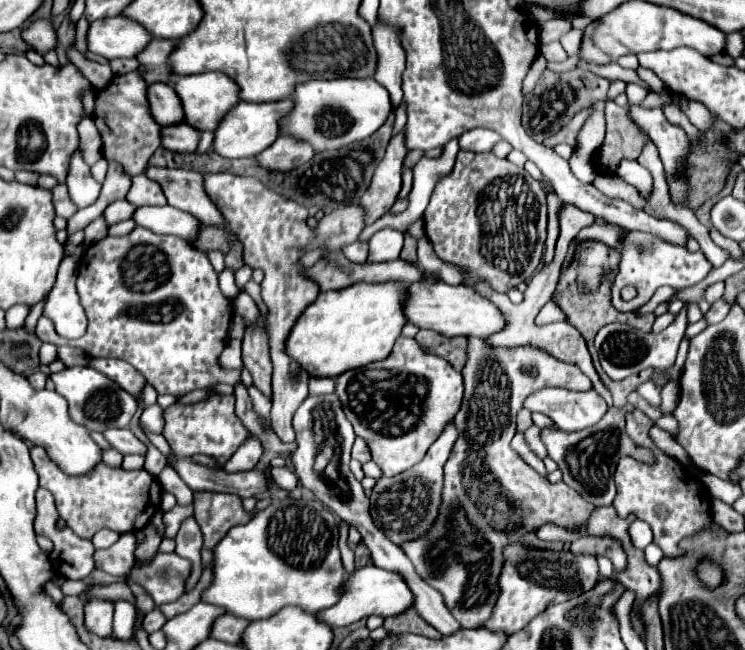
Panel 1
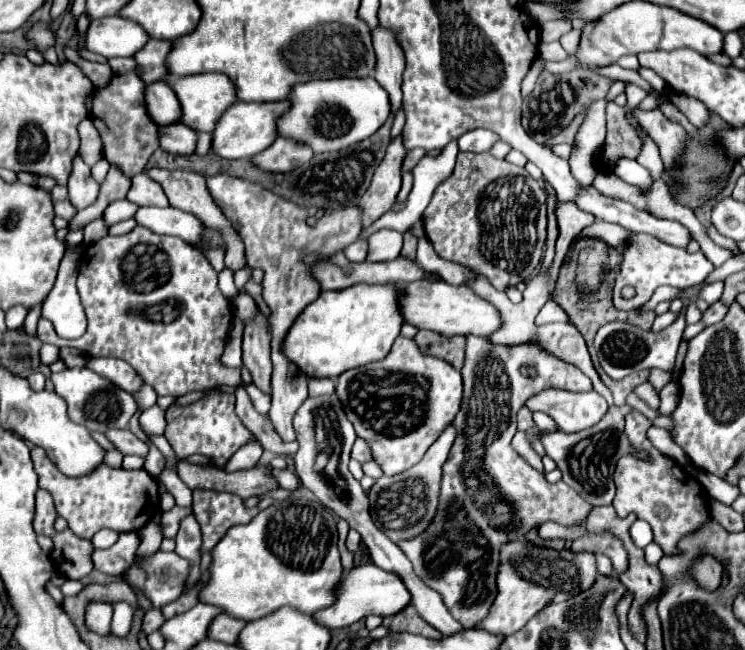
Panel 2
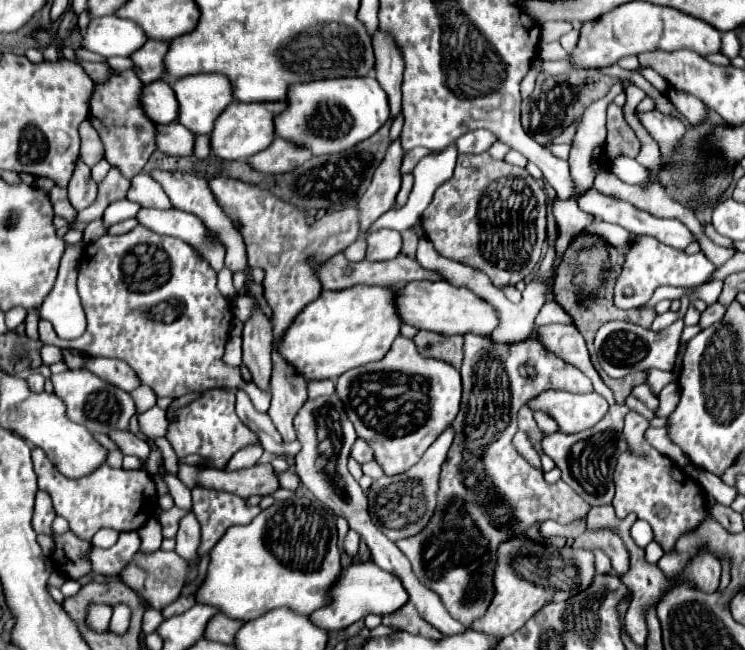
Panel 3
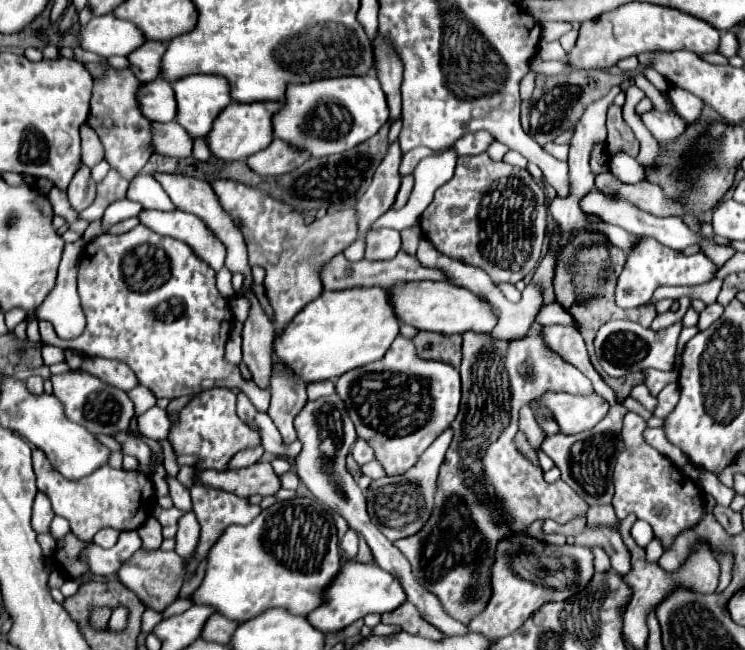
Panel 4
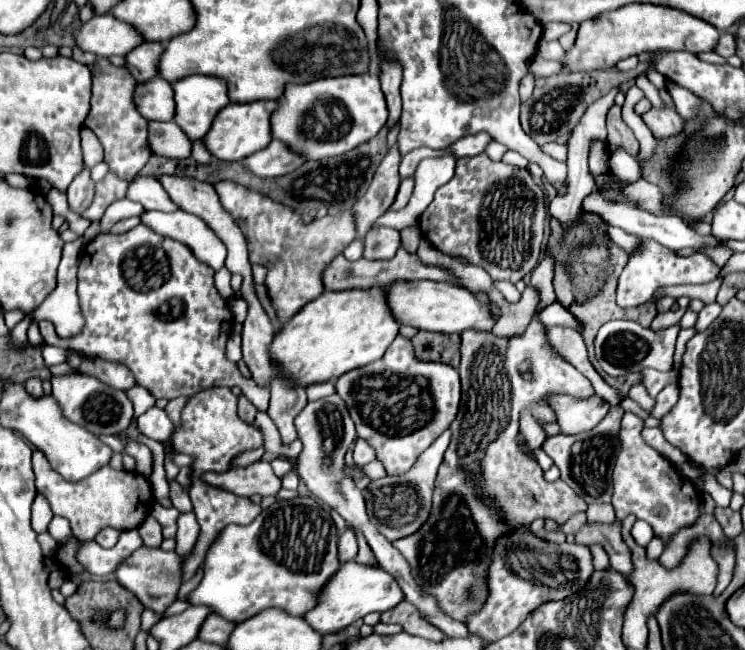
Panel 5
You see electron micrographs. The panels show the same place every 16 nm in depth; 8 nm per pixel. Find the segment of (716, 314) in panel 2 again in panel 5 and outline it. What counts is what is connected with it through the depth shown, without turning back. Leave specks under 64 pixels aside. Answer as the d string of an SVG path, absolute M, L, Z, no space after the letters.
M716 302L706 304L706 306L698 312L698 320L696 320L696 324L694 324L696 332L702 332L704 328L708 328L708 326L716 320L718 314L720 314L720 304L716 304Z

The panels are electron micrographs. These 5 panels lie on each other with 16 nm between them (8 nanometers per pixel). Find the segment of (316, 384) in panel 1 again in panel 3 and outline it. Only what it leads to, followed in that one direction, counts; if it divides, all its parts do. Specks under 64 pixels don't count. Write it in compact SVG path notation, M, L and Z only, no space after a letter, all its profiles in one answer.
M314 380L308 384L308 398L318 398L318 396L330 396L334 394L334 382L332 380Z

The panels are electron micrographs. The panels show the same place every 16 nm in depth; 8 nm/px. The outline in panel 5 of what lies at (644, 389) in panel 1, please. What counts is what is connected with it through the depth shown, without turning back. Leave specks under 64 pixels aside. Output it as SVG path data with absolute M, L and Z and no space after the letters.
M634 384L630 390L628 390L628 394L626 394L630 400L634 400L634 402L638 402L644 410L650 410L652 406L654 406L654 400L646 394L646 390L644 390L644 386L642 384Z

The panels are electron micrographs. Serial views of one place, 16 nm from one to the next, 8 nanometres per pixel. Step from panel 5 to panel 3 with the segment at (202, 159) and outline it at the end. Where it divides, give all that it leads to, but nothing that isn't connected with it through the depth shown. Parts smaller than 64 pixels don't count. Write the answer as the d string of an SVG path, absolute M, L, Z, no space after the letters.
M203 134L197 137L193 154L200 159L205 159L210 154L210 134Z

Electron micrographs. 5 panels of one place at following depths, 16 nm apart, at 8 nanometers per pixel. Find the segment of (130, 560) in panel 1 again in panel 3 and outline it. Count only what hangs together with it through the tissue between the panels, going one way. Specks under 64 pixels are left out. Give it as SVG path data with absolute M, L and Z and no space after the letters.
M132 530L132 532L122 532L118 542L108 550L92 544L90 550L86 552L86 558L92 566L92 572L104 576L116 576L138 552L138 548L140 548L140 536L138 532Z

